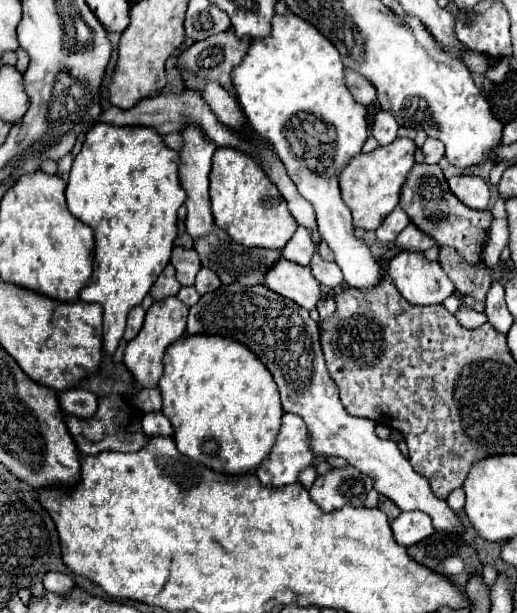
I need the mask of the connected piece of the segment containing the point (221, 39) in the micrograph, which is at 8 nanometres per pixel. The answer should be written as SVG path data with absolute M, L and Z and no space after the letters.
M234 28L196 42L178 56L178 66L184 66L206 80L218 80L222 88L234 94L230 72L238 66L250 46L250 38L238 38Z

